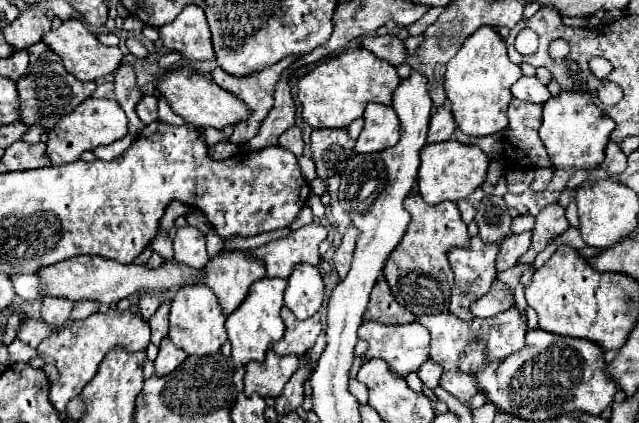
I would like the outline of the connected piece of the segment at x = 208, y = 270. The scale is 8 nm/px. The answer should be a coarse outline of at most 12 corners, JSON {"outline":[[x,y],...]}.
{"outline":[[221,251],[199,279],[223,313],[235,311],[265,277],[261,259]]}

